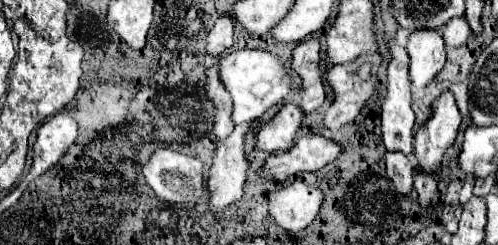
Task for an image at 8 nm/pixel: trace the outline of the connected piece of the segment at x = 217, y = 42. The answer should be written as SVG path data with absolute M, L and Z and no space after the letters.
M220 16L206 40L208 40L208 52L212 56L224 54L234 44L234 20L230 16Z

